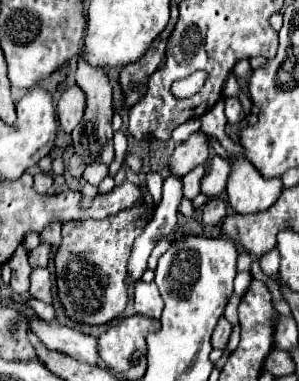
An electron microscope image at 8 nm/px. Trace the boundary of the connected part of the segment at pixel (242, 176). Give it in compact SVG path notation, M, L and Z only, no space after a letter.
M208 134L210 146L216 154L230 161L228 175L228 203L236 213L260 213L274 205L282 193L280 179L264 179L256 173L254 165L244 157L234 157L220 145L219 141Z

